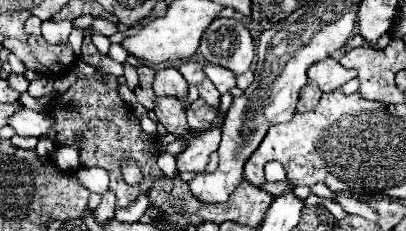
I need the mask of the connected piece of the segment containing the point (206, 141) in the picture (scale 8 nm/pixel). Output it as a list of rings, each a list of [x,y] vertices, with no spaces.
[[[209,125],[207,129],[187,129],[183,135],[175,136],[168,133],[165,137],[159,138],[158,143],[161,149],[177,140],[187,141],[187,149],[177,157],[177,171],[203,171],[209,159],[209,153],[217,151],[221,141],[221,125]]]

